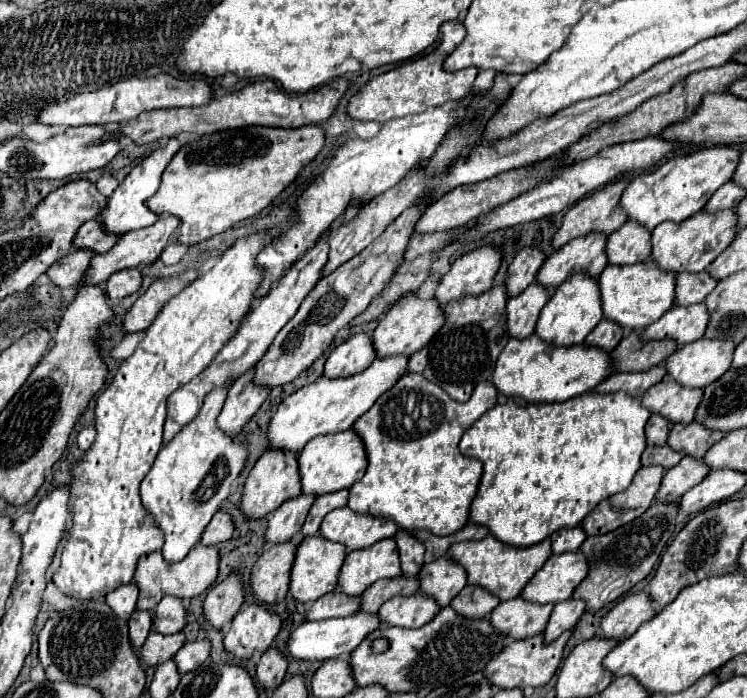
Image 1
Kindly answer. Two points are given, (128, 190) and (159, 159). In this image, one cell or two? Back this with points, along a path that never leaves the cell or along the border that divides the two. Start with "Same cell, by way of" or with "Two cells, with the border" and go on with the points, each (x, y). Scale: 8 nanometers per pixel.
Same cell, by way of (133, 187)

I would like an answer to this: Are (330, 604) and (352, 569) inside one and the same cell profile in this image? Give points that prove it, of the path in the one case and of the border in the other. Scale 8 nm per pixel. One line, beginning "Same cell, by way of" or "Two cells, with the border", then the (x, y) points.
Two cells, with the border (337, 588), (339, 588), (343, 593), (350, 595), (351, 597), (360, 596)

